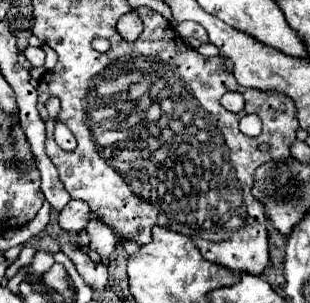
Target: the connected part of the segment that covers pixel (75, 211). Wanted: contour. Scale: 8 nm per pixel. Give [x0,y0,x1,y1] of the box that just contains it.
[58,199,90,233]

